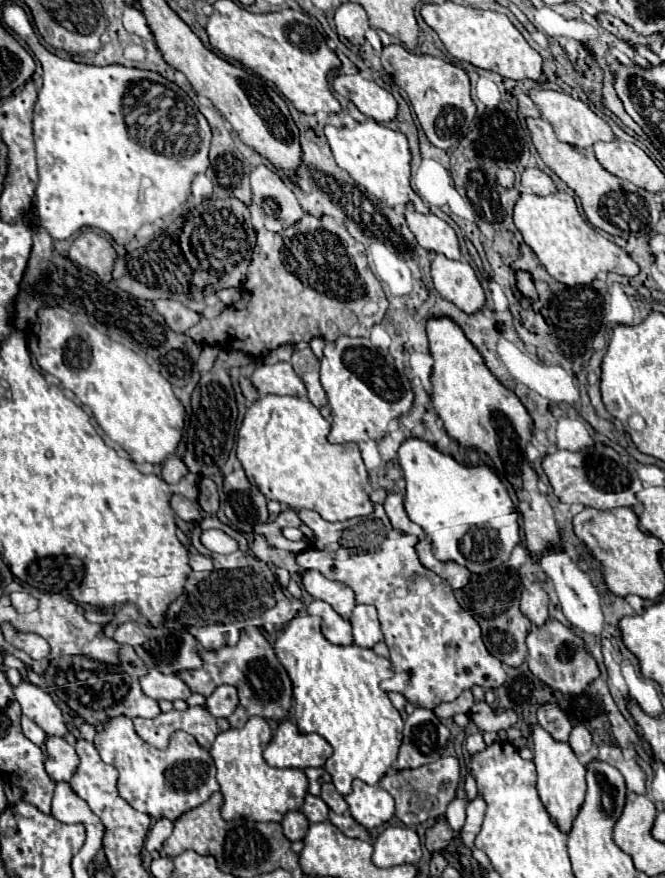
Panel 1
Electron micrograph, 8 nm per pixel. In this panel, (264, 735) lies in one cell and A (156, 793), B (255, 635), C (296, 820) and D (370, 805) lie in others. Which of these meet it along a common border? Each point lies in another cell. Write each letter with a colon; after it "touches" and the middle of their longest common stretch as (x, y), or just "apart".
A: touches (214, 768)
B: touches (252, 717)
C: touches (288, 812)
D: apart

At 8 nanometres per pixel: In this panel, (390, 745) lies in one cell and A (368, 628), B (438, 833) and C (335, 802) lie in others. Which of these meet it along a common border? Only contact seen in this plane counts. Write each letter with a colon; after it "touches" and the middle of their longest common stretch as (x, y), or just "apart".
A: touches (362, 646)
B: apart
C: touches (336, 789)

